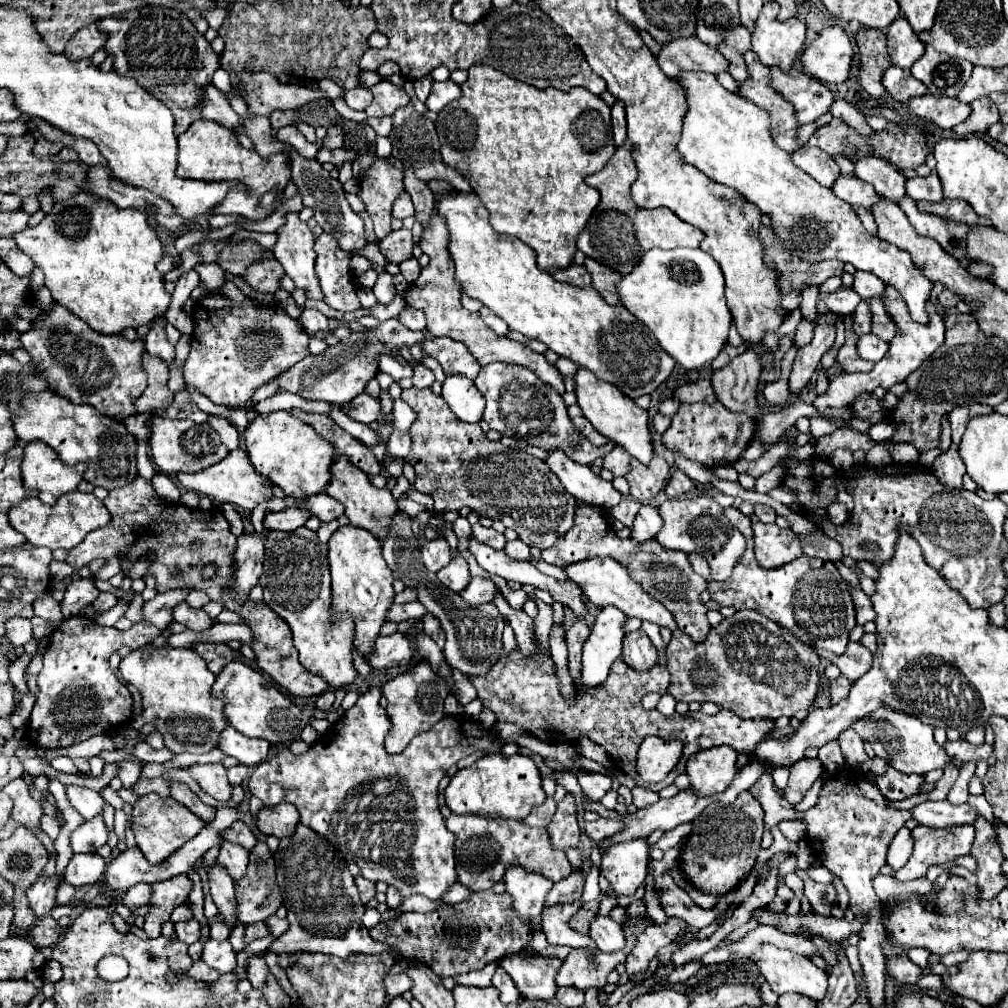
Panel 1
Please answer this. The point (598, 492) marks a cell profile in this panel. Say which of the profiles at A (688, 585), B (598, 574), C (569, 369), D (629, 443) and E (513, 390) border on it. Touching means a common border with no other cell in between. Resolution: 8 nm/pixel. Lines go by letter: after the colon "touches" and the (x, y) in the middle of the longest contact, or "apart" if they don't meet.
A: touches (593, 504)
B: apart
C: apart
D: apart
E: touches (569, 457)

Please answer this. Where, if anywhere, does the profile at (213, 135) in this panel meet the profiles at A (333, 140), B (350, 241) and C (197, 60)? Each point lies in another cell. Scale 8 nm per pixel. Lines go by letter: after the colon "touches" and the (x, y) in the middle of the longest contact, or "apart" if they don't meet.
A: apart
B: touches (290, 166)
C: touches (189, 126)

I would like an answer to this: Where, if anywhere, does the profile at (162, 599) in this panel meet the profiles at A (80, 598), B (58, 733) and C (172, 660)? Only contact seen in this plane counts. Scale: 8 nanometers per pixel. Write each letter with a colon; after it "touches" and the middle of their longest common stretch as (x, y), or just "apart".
A: apart
B: touches (152, 625)
C: apart

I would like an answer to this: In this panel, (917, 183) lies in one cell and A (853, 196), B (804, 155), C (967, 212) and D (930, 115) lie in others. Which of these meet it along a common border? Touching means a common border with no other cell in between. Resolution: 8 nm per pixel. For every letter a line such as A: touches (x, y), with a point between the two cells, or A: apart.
A: apart
B: apart
C: touches (930, 200)
D: apart

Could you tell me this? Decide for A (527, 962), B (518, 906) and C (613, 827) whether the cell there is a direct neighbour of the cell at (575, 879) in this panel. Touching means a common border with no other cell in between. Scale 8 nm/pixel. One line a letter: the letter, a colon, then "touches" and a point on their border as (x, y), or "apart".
A: apart
B: touches (547, 894)
C: apart

